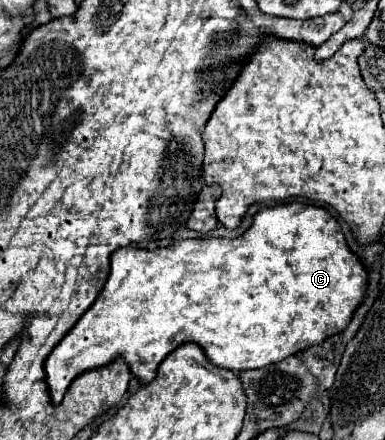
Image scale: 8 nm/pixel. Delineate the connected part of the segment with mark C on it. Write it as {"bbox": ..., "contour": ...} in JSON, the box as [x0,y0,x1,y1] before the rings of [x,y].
{"bbox":[45,203,367,405],"contour":[[[289,203],[289,205],[277,205],[277,207],[261,209],[253,219],[251,229],[239,239],[185,239],[185,241],[173,243],[171,247],[158,247],[156,249],[123,247],[123,249],[117,249],[111,255],[109,283],[105,283],[97,301],[85,311],[85,315],[75,323],[75,327],[57,343],[57,347],[45,359],[45,381],[49,387],[51,403],[53,405],[61,403],[67,387],[73,383],[75,377],[79,377],[85,371],[91,371],[93,367],[105,367],[119,357],[129,365],[133,377],[139,379],[141,385],[147,385],[155,379],[157,367],[161,365],[161,361],[183,343],[197,343],[213,365],[223,367],[223,369],[231,369],[231,371],[261,369],[261,367],[267,367],[271,363],[283,361],[285,357],[295,355],[307,347],[319,345],[327,337],[343,331],[347,327],[347,323],[351,321],[353,311],[361,305],[361,301],[365,297],[365,281],[367,281],[367,273],[365,273],[361,261],[349,251],[339,223],[323,207],[303,205],[303,203]]]}

